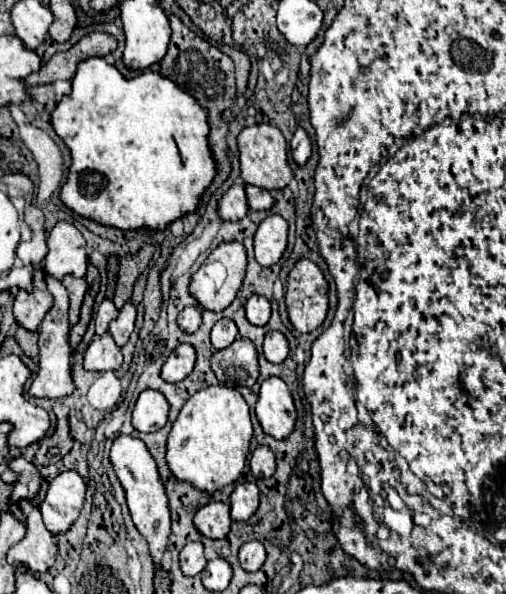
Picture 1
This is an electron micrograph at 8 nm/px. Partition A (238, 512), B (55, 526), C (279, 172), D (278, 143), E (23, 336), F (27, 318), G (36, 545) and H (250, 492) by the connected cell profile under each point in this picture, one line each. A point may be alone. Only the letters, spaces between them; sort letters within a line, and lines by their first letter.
A H
B
C D
E
F
G

